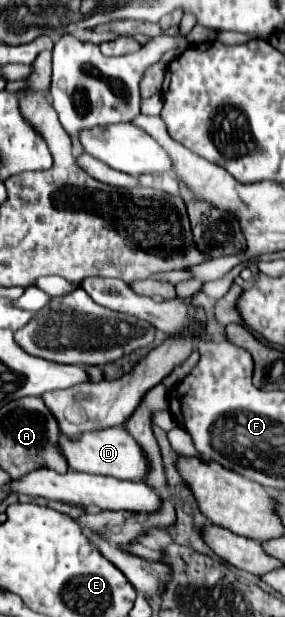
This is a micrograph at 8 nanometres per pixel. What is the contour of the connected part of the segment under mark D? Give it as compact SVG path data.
M113 426L101 432L87 432L87 436L81 436L81 440L69 440L69 436L61 434L61 454L65 456L71 470L103 474L121 480L143 480L149 468L143 450L123 426Z

